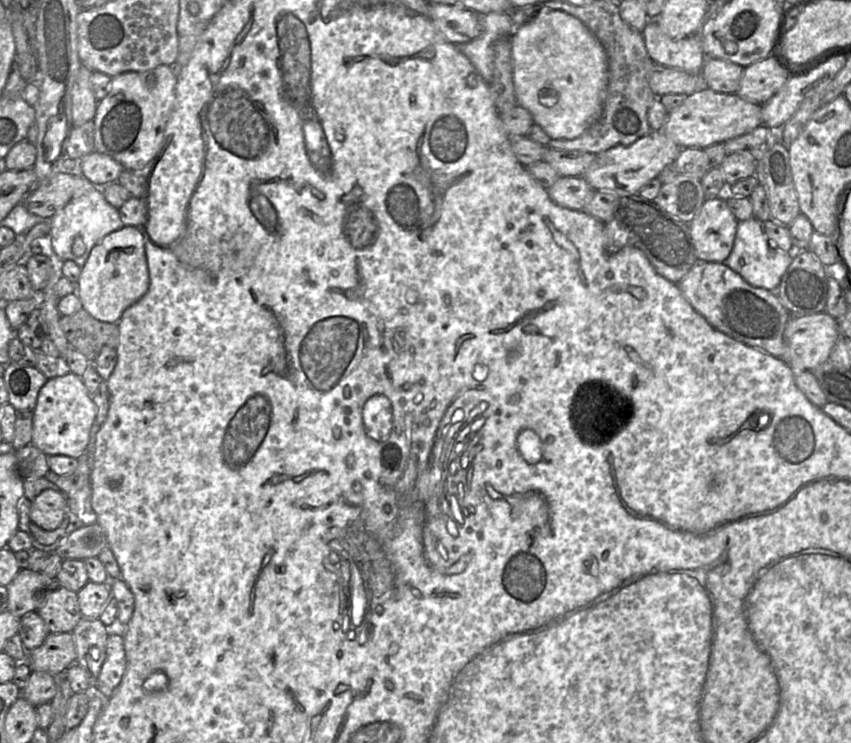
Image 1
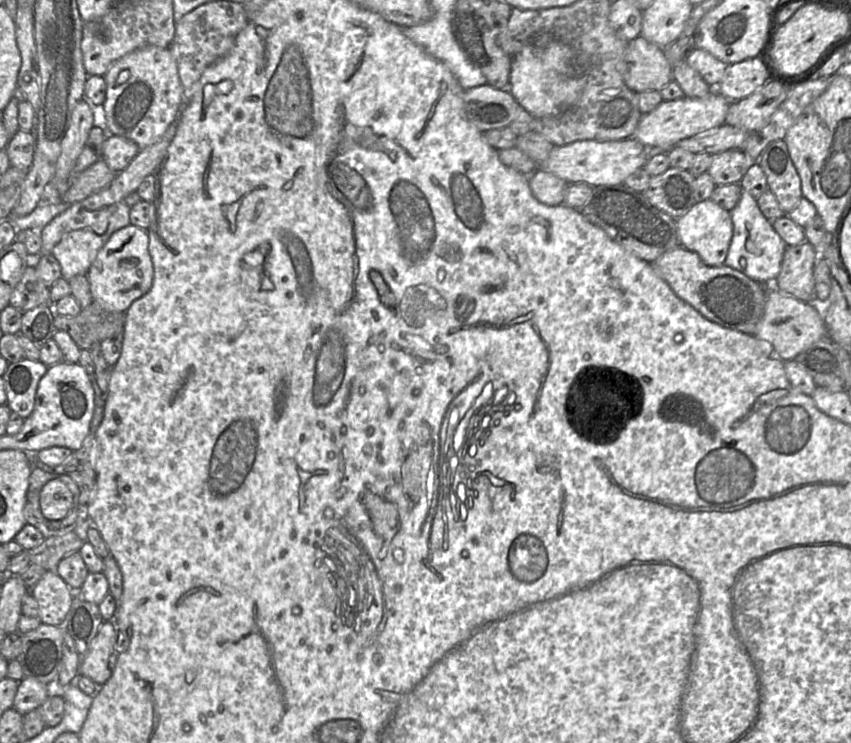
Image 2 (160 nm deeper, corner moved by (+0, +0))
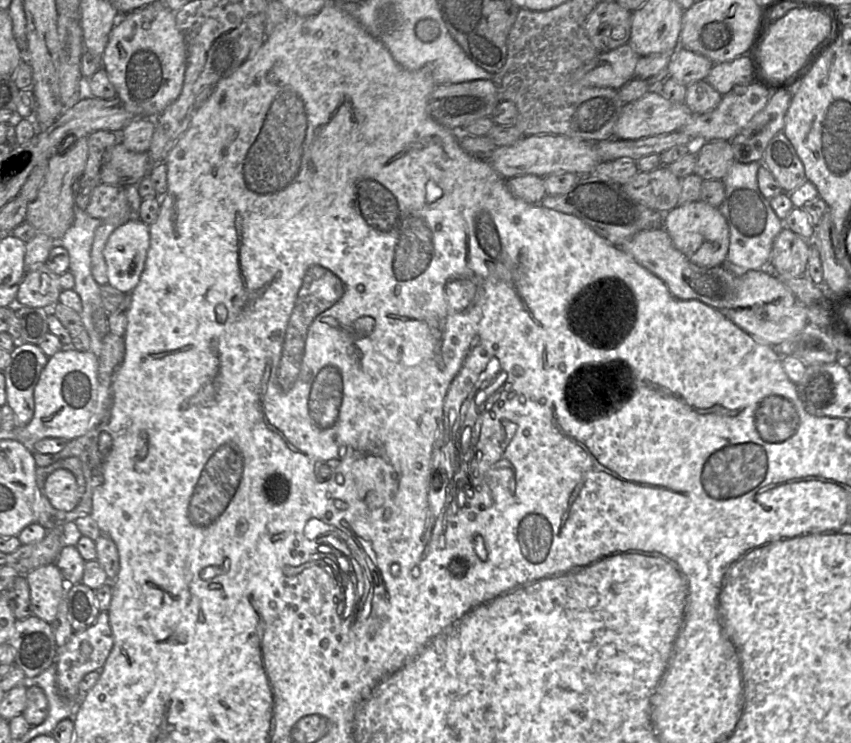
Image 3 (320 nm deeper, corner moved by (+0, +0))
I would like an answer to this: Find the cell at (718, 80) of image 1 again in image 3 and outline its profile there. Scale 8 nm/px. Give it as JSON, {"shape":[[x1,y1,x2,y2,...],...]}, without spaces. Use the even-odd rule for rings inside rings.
{"shape":[[680,47,671,52,668,76,687,87,705,80,713,65,707,57]]}

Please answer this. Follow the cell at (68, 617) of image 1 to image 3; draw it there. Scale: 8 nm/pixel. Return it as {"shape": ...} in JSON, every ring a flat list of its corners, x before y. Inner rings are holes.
{"shape":[[55,563,40,566,25,574,30,588,31,611,49,624,57,615,59,604,66,597,68,584]]}

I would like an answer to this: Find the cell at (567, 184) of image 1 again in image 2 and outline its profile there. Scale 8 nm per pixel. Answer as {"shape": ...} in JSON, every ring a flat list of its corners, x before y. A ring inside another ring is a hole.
{"shape":[[537,169,528,176,529,186,534,197,541,203,557,206,564,203,568,183,544,169]]}

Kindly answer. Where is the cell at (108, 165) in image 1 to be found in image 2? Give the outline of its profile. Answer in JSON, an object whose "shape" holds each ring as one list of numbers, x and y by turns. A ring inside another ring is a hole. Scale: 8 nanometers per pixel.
{"shape":[[109,134,103,143,102,159,113,172,120,173,139,152,140,148,134,141]]}

